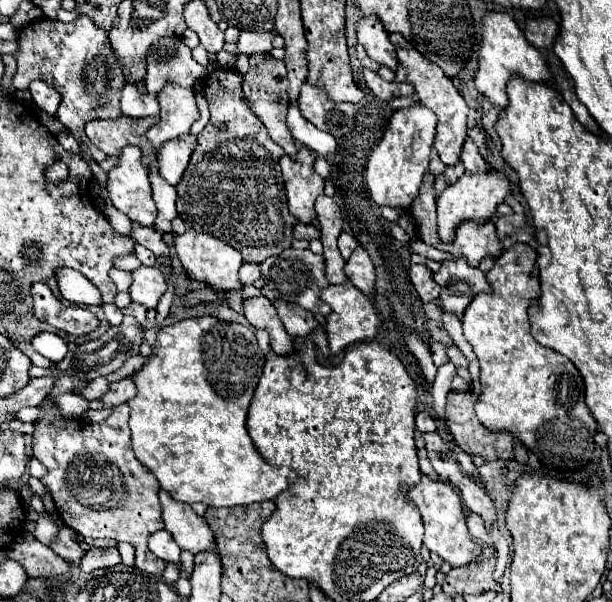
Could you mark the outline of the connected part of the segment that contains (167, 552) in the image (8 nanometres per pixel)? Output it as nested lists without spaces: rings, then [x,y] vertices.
[[[157,531],[149,537],[149,549],[163,561],[167,563],[175,563],[179,569],[181,577],[189,577],[189,573],[183,569],[181,565],[181,551],[177,547],[177,543],[171,539],[171,535],[167,535],[167,531]]]

